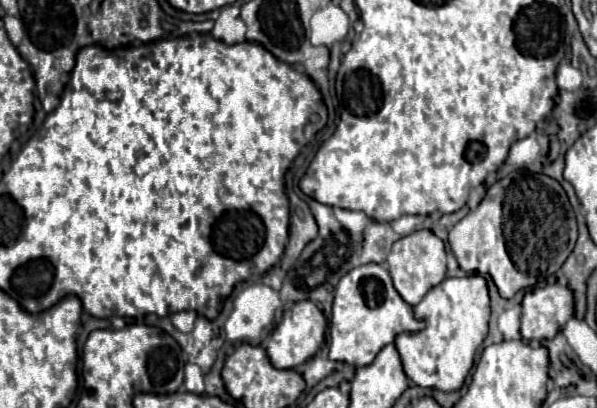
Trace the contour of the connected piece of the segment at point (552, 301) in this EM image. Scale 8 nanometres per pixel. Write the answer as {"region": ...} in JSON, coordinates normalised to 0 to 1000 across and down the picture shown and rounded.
{"region":[[[918,696],[911,706],[891,706],[874,735],[874,828],[884,838],[928,828],[958,770],[961,716],[951,701]]]}

